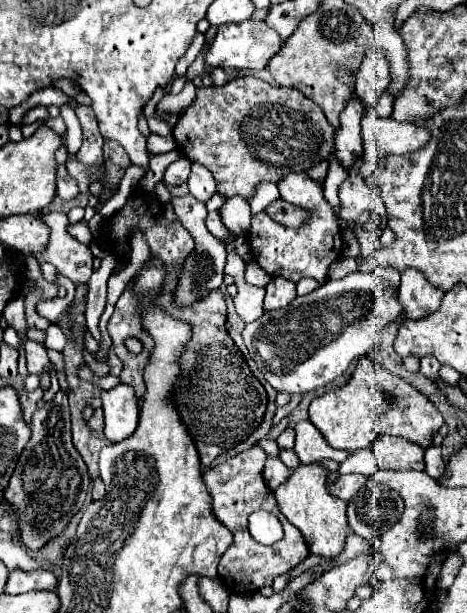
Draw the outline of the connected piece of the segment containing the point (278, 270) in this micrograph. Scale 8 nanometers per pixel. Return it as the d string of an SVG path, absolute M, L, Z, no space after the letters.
M292 173L278 183L278 189L280 189L280 197L292 205L300 205L300 209L308 213L308 219L302 227L290 229L270 219L266 213L254 215L252 229L248 233L254 261L272 277L284 277L290 281L312 277L320 283L326 283L328 267L342 255L344 243L342 243L342 231L336 223L334 209L324 199L322 185L310 179L306 173L296 173L296 175Z

